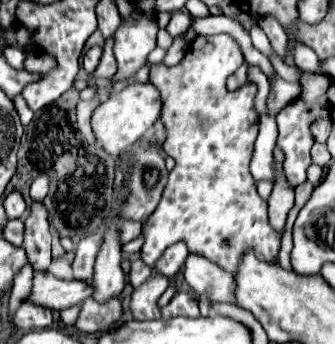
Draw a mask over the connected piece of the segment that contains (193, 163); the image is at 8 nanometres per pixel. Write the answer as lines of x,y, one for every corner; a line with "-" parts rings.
220,33
220,35
198,35
186,49
186,55
184,55
184,67
168,67
164,63
158,63
158,65
150,65
150,81
160,91
162,108
159,119
164,123
164,129
166,129
166,141
164,141
164,153
170,155
174,161
176,161
176,167
170,171
170,179
168,179
168,185
164,189
164,195
162,195
162,201
160,205
156,207
156,211
142,221
142,233
144,233
144,245
142,245
142,251
140,251
140,259
146,263
146,265
154,265
156,259
160,259
160,255
174,243
186,239
188,243
188,249
190,253
200,253
200,255
206,255
210,261
214,261
216,265
220,265
224,271
230,271
234,273
236,271
236,265
240,263
240,257
246,249
254,249
258,259
264,259
264,261
272,261
278,257
280,253
280,241
282,241
282,233
276,231
270,221
268,221
268,203
256,193
256,185
254,185
254,177
250,175
250,161
252,161
252,153
254,153
254,141
256,141
256,133
258,133
259,117
254,113
252,109
252,101
254,101
254,95
256,95
256,87
242,87
238,91
229,91
226,87
226,81
240,65
244,63
244,56
240,51
240,45
236,43
234,37
226,35
226,33

